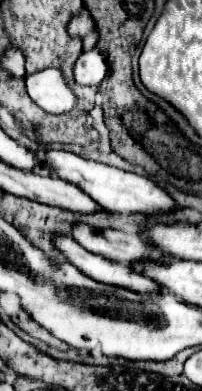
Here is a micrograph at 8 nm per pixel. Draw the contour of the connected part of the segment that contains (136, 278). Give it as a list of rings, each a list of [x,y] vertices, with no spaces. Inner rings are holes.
[[[64,236],[54,238],[56,248],[68,258],[70,264],[74,264],[80,272],[90,276],[96,282],[112,284],[112,286],[126,286],[126,290],[138,292],[138,294],[158,294],[162,292],[162,286],[158,282],[152,282],[152,278],[140,274],[140,270],[132,266],[124,266],[118,262],[110,262],[104,256],[96,256],[88,250],[84,250],[76,240]]]

